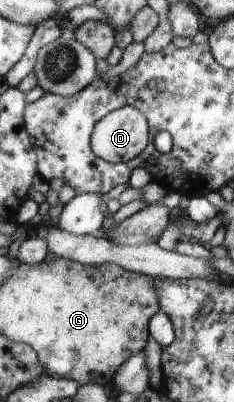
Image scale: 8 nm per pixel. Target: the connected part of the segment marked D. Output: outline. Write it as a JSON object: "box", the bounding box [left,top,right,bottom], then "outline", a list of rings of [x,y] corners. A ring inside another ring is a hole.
{"box":[91,105,152,163],"outline":[[[128,105],[100,120],[91,136],[91,148],[105,161],[125,163],[142,154],[152,142],[150,132],[144,113]]]}

